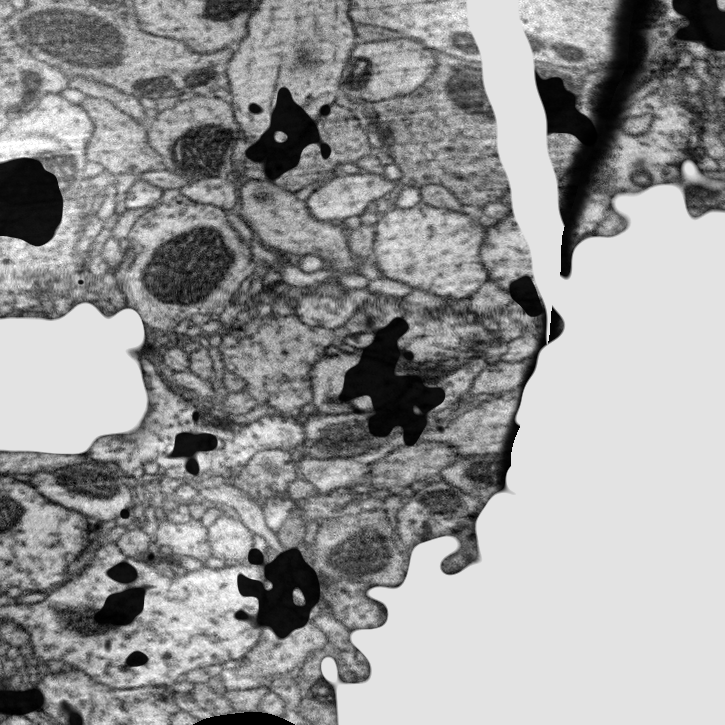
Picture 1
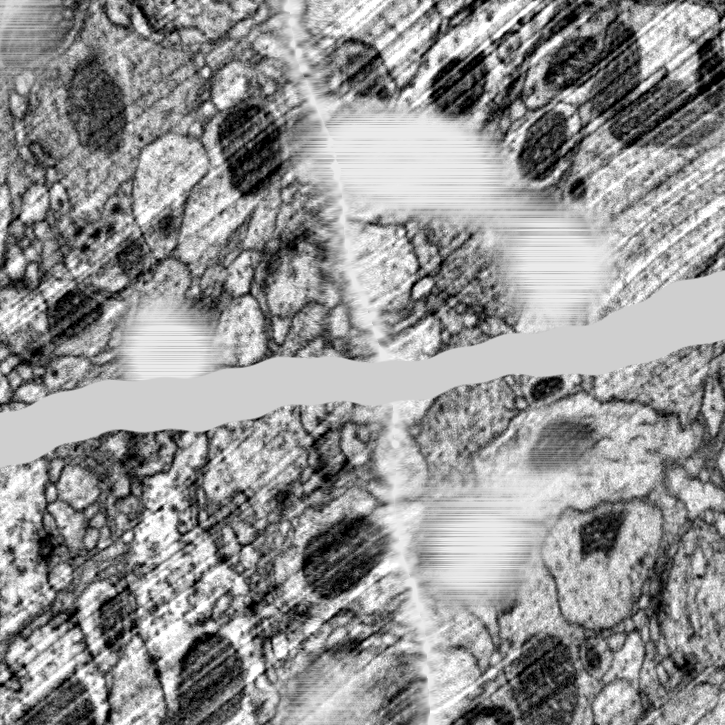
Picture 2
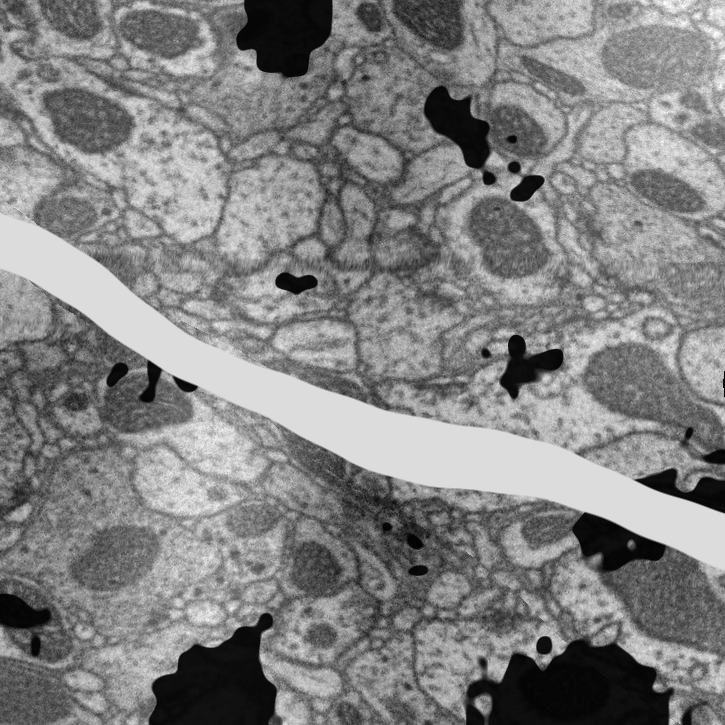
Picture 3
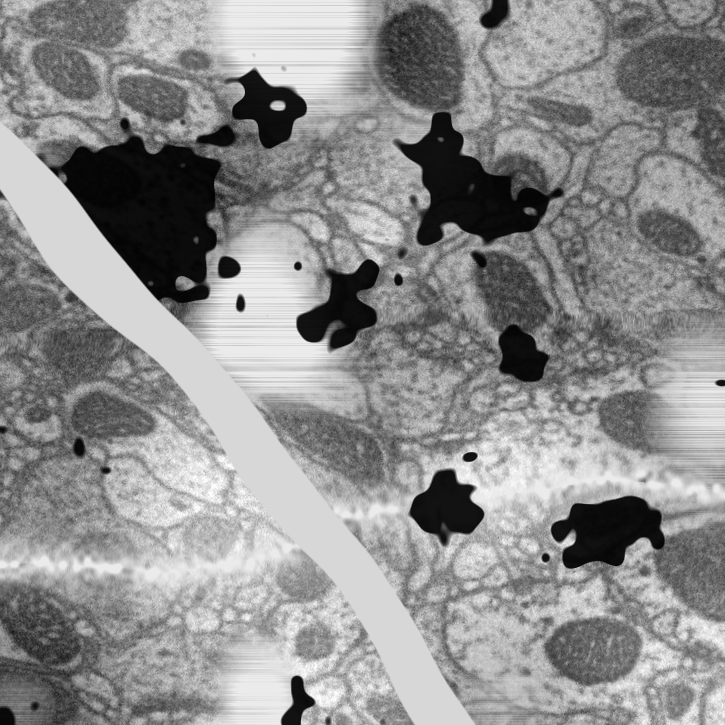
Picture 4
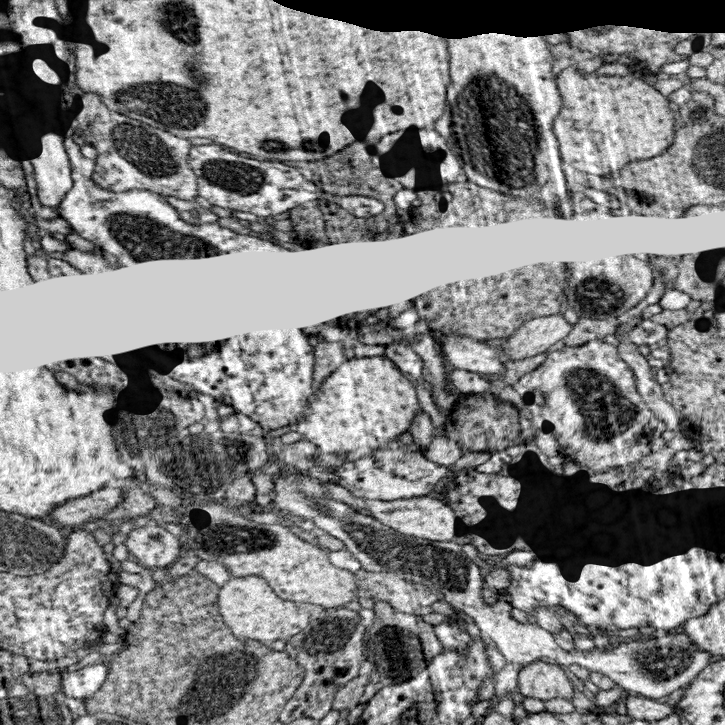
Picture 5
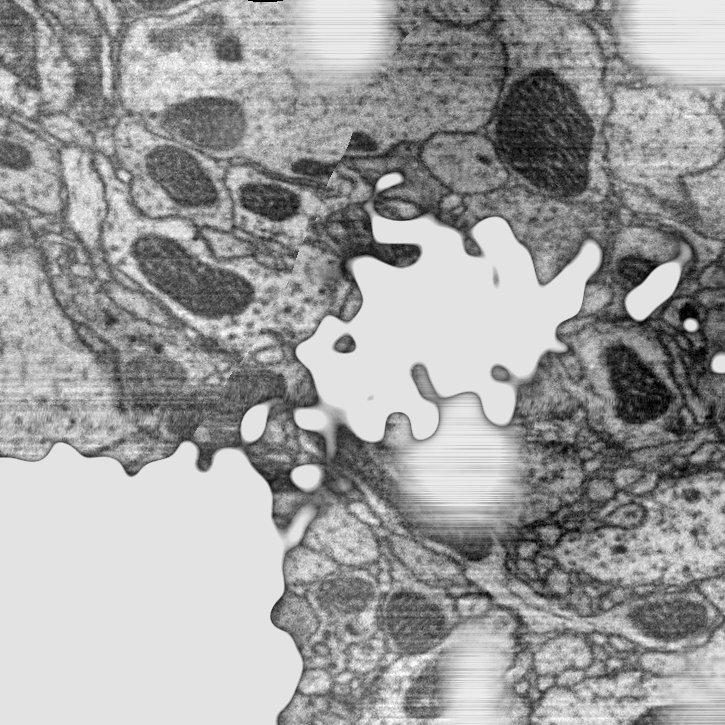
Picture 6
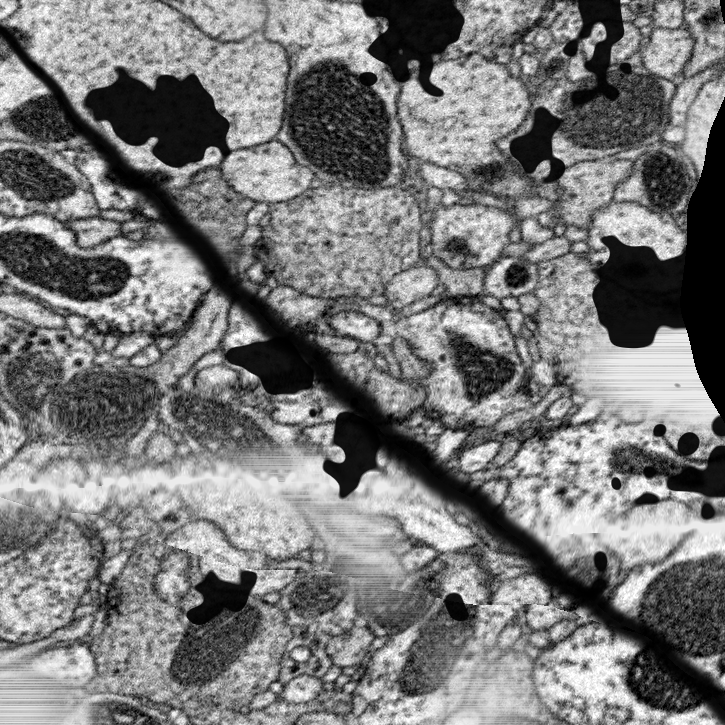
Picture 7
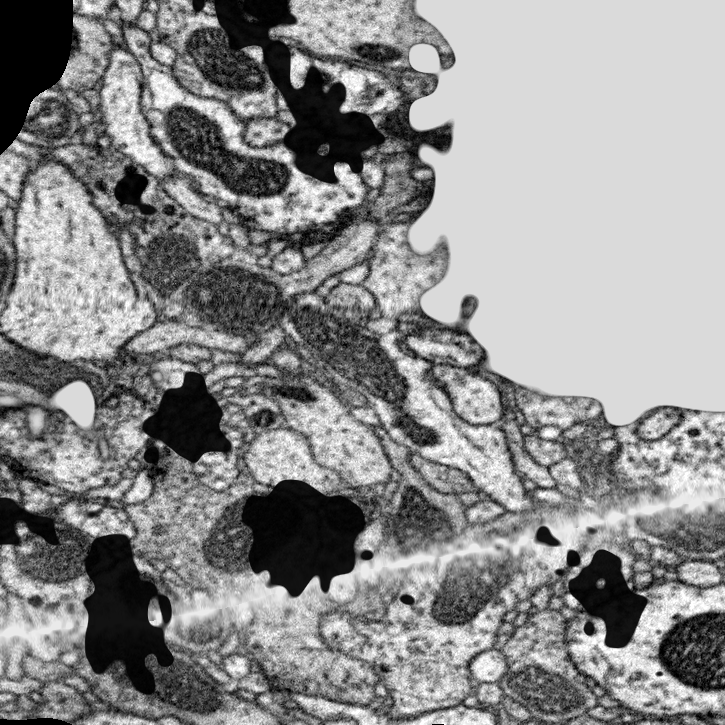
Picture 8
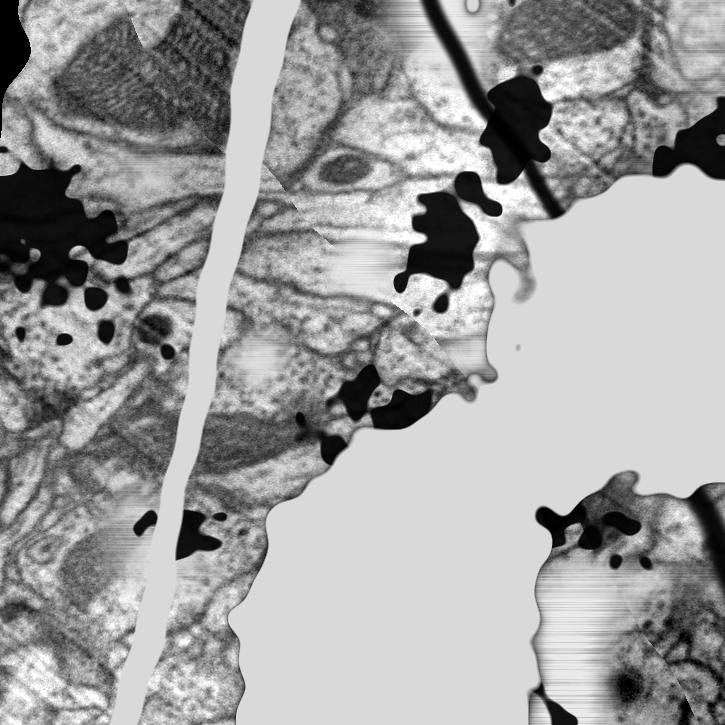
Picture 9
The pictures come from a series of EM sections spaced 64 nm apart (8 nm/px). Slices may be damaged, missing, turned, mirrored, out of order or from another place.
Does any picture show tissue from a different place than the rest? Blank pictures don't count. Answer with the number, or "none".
9

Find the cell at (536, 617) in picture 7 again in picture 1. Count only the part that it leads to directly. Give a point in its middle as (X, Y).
(230, 539)

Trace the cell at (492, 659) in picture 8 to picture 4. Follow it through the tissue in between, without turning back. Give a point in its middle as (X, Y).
(326, 694)

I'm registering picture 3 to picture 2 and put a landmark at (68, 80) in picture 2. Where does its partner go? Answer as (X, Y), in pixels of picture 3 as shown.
(79, 587)

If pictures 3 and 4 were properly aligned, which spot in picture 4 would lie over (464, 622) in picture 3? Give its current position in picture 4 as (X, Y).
(489, 589)

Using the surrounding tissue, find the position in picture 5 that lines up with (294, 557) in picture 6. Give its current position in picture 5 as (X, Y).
(276, 614)

